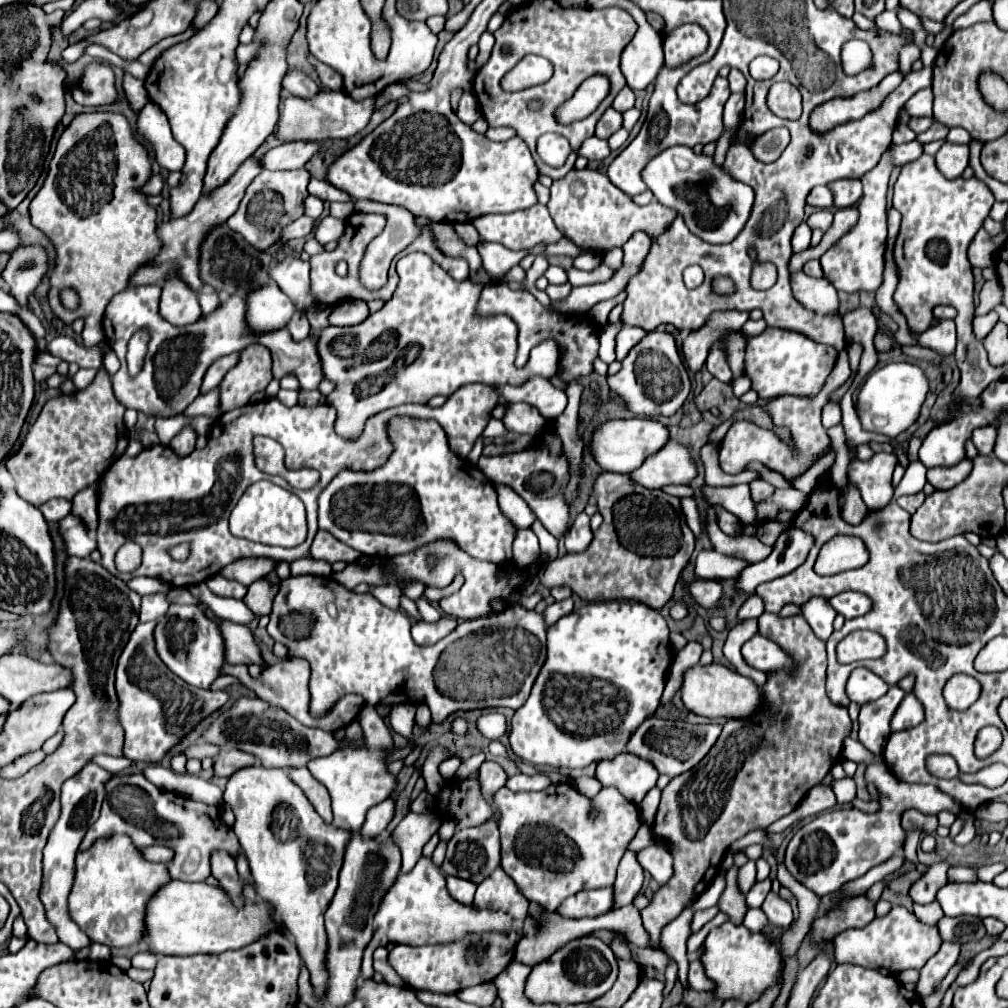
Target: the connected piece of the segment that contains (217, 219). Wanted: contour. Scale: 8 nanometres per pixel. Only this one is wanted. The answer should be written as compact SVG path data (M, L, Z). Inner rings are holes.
M248 157L240 165L240 169L232 175L232 181L228 181L228 185L222 185L214 193L206 193L206 197L202 195L200 201L194 205L192 213L188 213L188 215L184 215L180 219L164 221L158 227L158 237L164 239L160 255L152 263L140 267L132 275L130 285L162 285L168 277L180 277L188 287L192 287L196 293L200 293L204 289L202 281L198 279L198 247L200 247L202 237L208 233L208 229L226 223L226 219L238 209L238 205L240 205L240 201L242 201L242 197L246 193L246 187L262 171L264 171L264 167L260 165L260 157Z

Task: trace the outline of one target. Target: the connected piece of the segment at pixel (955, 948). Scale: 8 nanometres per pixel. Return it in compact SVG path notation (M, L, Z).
M944 943L938 949L938 953L920 971L920 981L916 985L916 993L922 997L930 995L934 991L936 983L940 983L944 979L944 975L950 971L950 967L956 963L958 953L960 953L960 945Z

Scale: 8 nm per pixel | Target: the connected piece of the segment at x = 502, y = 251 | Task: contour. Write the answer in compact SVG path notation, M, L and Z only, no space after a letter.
M480 241L480 243L478 243L478 253L480 253L480 257L482 257L484 269L486 269L486 273L490 275L492 283L498 283L498 281L502 281L504 275L506 275L514 265L518 265L530 251L512 251L512 249L506 249L504 245L500 245L500 243Z

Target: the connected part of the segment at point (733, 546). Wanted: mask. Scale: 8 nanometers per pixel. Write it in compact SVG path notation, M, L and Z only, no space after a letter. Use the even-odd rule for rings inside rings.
M708 509L706 533L708 533L714 549L718 549L722 553L728 553L728 555L740 555L750 563L758 563L758 561L766 559L772 553L772 547L764 545L758 537L748 537L748 535L728 537L728 535L724 535L716 525L714 509Z

